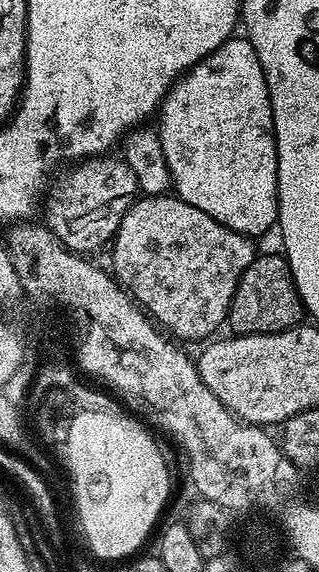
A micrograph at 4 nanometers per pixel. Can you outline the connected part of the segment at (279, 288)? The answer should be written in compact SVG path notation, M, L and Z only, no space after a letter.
M257 255L255 260L250 262L250 266L246 266L246 270L242 274L242 278L234 292L232 305L228 308L227 327L232 327L231 330L236 334L255 334L257 332L285 332L288 328L295 328L301 323L302 303L298 290L294 286L294 278L292 271L288 265L288 261L283 255L264 256Z

